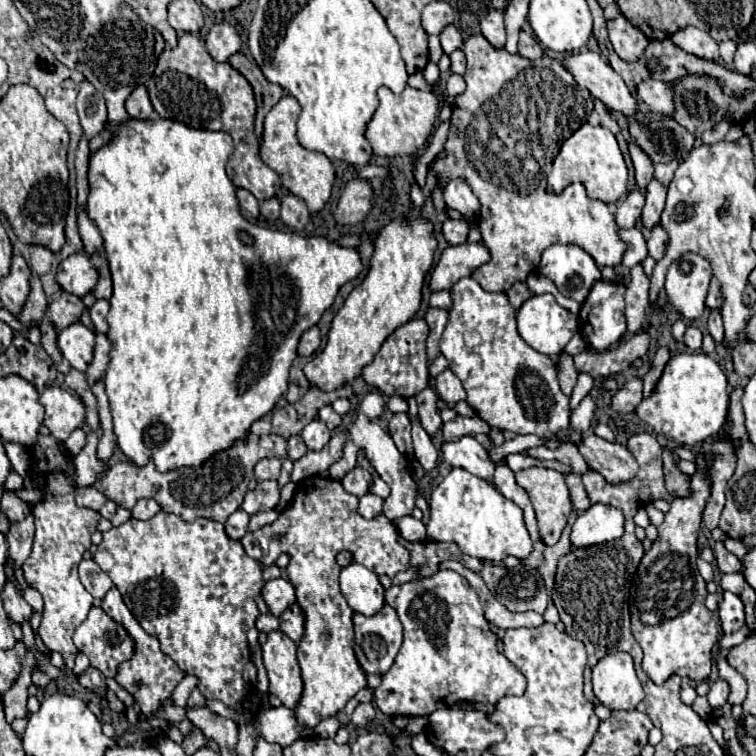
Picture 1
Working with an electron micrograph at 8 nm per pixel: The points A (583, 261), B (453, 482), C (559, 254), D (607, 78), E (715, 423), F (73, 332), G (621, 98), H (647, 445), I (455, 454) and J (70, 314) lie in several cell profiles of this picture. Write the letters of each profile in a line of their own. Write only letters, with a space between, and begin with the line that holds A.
A C
B
D G
E
F
H
I
J

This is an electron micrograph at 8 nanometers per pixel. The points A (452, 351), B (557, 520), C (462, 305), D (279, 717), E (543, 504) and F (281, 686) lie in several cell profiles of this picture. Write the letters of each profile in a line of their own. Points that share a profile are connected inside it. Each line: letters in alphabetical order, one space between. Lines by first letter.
A C
B E
D
F

